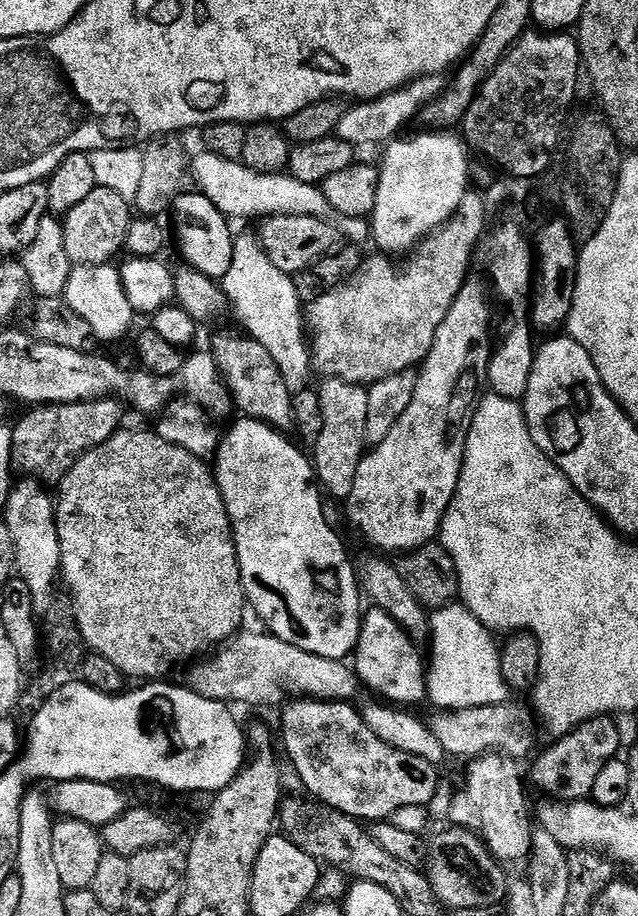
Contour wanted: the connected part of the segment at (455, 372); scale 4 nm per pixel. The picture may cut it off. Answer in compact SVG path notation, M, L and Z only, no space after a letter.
M475 282L465 284L463 290L458 294L454 306L450 306L450 314L446 314L446 322L442 322L442 326L438 326L438 334L434 338L430 364L436 367L436 384L427 384L424 378L417 379L416 393L410 402L410 406L406 406L406 414L402 414L402 418L398 418L394 430L390 431L386 440L376 446L374 450L369 451L358 466L358 474L354 478L354 490L346 501L348 516L352 519L353 526L356 527L374 547L381 548L381 550L376 549L381 553L392 554L388 552L404 552L403 554L411 554L415 552L416 549L423 548L425 544L433 543L433 541L439 537L440 528L444 525L444 516L448 512L448 507L452 505L452 499L456 497L456 487L460 481L460 471L464 469L464 447L468 441L468 431L472 429L472 420L476 417L477 407L482 399L482 393L485 391L483 388L486 388L488 384L488 374L494 355L494 340L492 344L491 328L492 320L488 317L488 296L484 293L483 286L475 284Z

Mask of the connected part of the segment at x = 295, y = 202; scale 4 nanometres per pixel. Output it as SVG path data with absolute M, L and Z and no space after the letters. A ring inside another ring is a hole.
M204 150L201 151L201 156L194 160L194 176L196 172L196 176L200 179L200 188L199 191L202 195L207 198L210 203L216 207L217 210L223 214L226 218L231 218L232 216L236 220L248 220L251 216L260 216L259 218L267 218L270 216L313 216L314 218L318 218L319 220L323 220L325 218L331 217L333 215L332 207L330 206L330 202L326 202L326 198L324 197L323 187L317 185L307 185L306 182L300 182L296 180L291 174L266 174L263 176L261 172L255 172L254 170L250 170L247 166L242 162L237 162L234 160L223 160L222 158L218 158L210 151Z

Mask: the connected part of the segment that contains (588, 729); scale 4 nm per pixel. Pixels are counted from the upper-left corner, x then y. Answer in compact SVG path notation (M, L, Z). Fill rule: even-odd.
M611 715L593 716L579 728L561 735L557 744L550 745L535 757L536 784L548 795L545 797L556 802L587 801L591 797L598 774L602 774L602 769L621 755L620 728L612 720L615 719Z

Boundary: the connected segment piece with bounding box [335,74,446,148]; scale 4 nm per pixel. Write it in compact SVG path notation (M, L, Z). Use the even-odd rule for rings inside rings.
M443 75L424 76L421 80L411 80L404 88L394 90L390 94L378 97L376 100L365 100L357 103L355 106L349 107L347 114L342 118L342 122L336 128L335 135L348 146L357 144L358 147L364 148L367 144L387 145L403 133L400 131L402 131L411 120L415 121L417 117L419 117L421 110L425 108L425 106L438 99L438 97L444 93L445 87L446 80Z

